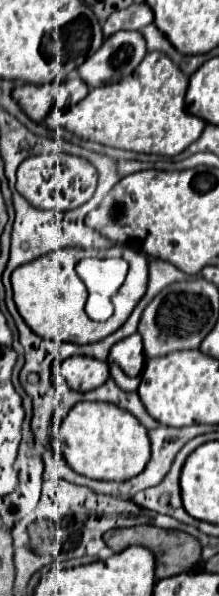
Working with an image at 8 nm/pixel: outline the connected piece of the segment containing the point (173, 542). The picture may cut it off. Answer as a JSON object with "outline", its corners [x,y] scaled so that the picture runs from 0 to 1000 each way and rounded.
{"outline":[[[598,883],[598,886],[498,889],[489,896],[470,896],[470,906],[516,926],[553,926],[598,913],[689,923],[708,933],[708,970],[772,970],[826,960],[863,960],[918,940],[918,913],[881,899],[817,889],[744,889],[708,883]]]}

